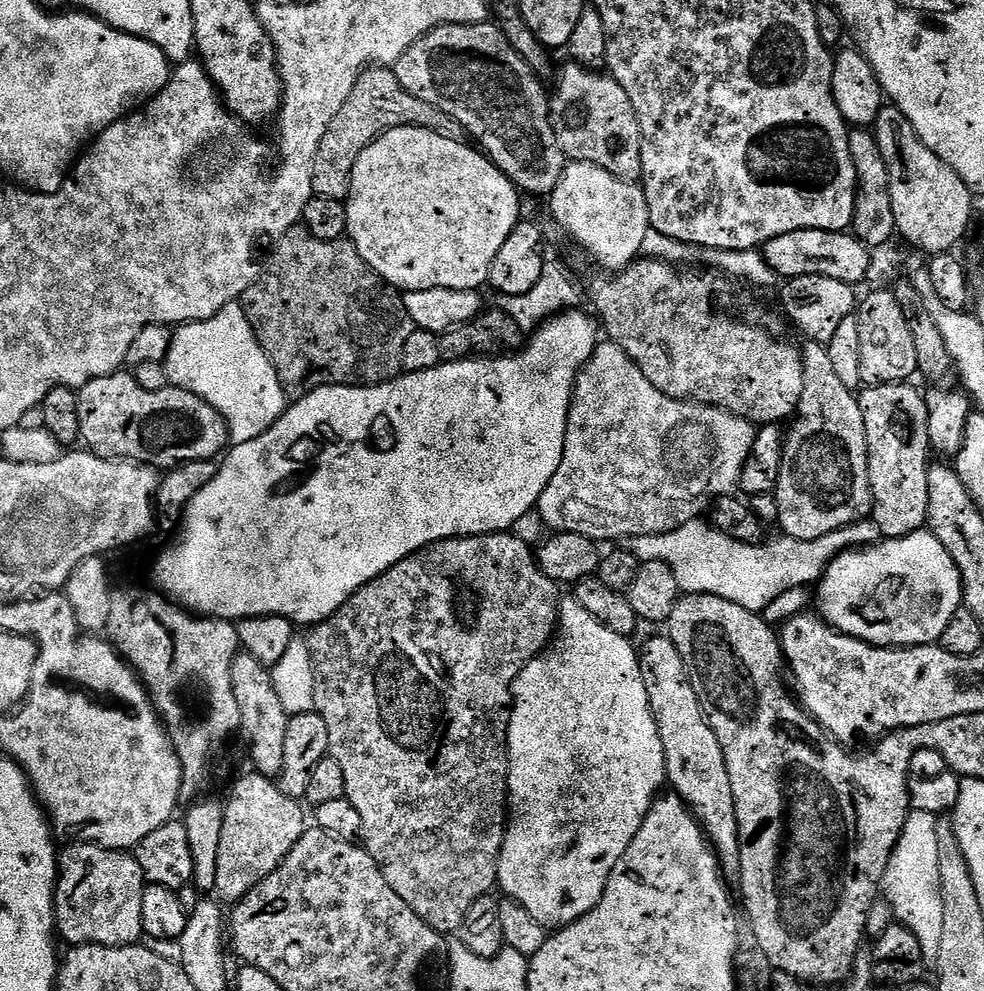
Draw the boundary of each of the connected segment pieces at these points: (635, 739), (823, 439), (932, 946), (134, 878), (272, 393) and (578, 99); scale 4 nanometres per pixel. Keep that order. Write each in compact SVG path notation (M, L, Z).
M586 611L579 613L581 624L575 628L572 624L561 623L558 635L549 643L540 655L536 656L522 670L514 686L512 698L514 709L512 722L508 727L508 793L510 795L510 811L506 821L504 845L500 855L499 887L504 887L504 896L523 906L533 918L552 930L568 927L575 920L582 919L598 906L606 886L610 882L610 874L614 874L614 866L626 854L630 842L634 842L634 834L642 826L646 814L652 804L661 795L660 787L666 784L666 761L664 759L664 739L660 737L660 728L656 725L656 713L652 711L652 699L648 696L648 687L640 669L638 648L631 643L629 637L619 636L611 632L604 624L600 624Z
M805 341L801 347L801 356L803 358L803 388L802 398L799 399L799 406L791 421L791 428L787 429L785 435L785 443L782 452L781 470L777 480L776 488L773 493L772 499L776 504L776 512L780 515L780 524L784 527L783 535L794 540L817 540L826 534L830 534L839 528L846 528L849 524L858 523L861 520L869 519L872 514L875 500L873 498L873 488L870 482L869 474L869 446L868 439L866 438L866 422L863 417L862 408L859 397L852 392L843 378L836 370L836 364L830 360L827 364L821 366L820 370L815 373L812 372L812 354L813 352L822 352L824 346L816 341Z
M913 811L909 815L904 833L900 835L900 841L896 844L896 853L892 856L892 865L888 868L886 877L886 896L888 892L893 906L896 907L895 919L916 935L918 942L922 942L925 957L932 962L940 959L940 943L944 929L944 902L940 889L940 867L938 866L938 846L942 828L936 823L938 823L938 817L929 812Z
M76 842L73 848L63 849L59 857L60 874L56 882L56 928L61 941L69 940L69 945L77 944L101 944L102 946L114 946L121 948L127 944L135 944L144 936L144 923L142 922L142 894L146 887L144 871L142 866L136 861L135 855L131 851L119 848L104 848L101 844L91 842Z
M237 302L222 306L218 314L205 320L194 320L190 324L181 324L171 335L172 345L166 357L169 381L175 387L185 388L201 396L206 403L214 406L224 415L228 422L230 440L233 445L245 444L258 438L284 413L289 407L289 393L286 391L272 359L268 357L263 346L258 342L254 330L244 313L243 303Z
M580 62L571 63L561 70L556 80L556 93L553 91L550 96L552 129L564 147L565 157L572 162L601 164L611 172L636 172L636 152L642 154L644 137L640 135L640 123L626 90L622 90L611 74L600 73Z

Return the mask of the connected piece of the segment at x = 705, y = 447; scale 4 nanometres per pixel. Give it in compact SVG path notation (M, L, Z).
M611 342L601 343L586 371L577 379L576 391L572 398L572 409L568 415L564 457L554 474L554 478L546 486L544 493L540 495L539 519L545 525L548 523L556 532L573 532L597 542L605 542L604 540L620 540L623 536L625 538L653 536L670 530L678 530L682 526L699 521L703 517L700 515L707 508L709 511L720 497L733 495L741 487L740 479L743 468L747 466L747 462L751 458L751 450L758 431L757 425L747 416L739 415L723 406L717 406L715 403L704 402L708 404L699 404L696 400L680 399L684 398L677 398L665 391L645 369L641 368L637 360L630 358L630 354L626 354L626 350L622 350L618 345Z

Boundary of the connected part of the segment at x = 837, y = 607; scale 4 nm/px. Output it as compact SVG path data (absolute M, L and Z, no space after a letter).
M931 530L899 538L884 538L863 550L849 550L843 556L837 556L824 572L819 588L819 615L840 632L881 646L935 645L942 638L946 626L950 626L956 611L964 604L964 580L960 577L960 568L948 553L947 546Z

